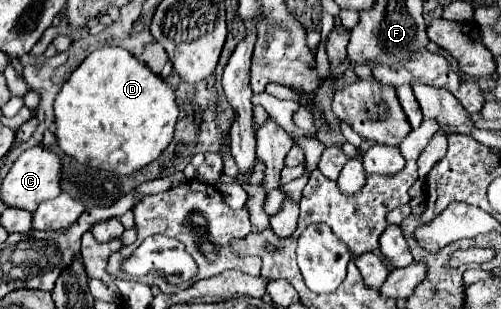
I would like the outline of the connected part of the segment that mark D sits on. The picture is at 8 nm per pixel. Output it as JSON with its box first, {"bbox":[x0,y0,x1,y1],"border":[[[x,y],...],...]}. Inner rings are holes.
{"bbox":[55,47,177,175],"border":[[[101,47],[93,51],[67,79],[55,99],[55,139],[61,151],[73,157],[77,163],[85,163],[97,169],[131,175],[151,161],[155,161],[171,143],[177,123],[177,103],[173,89],[161,81],[153,71],[141,65],[129,51],[121,47]]]}

